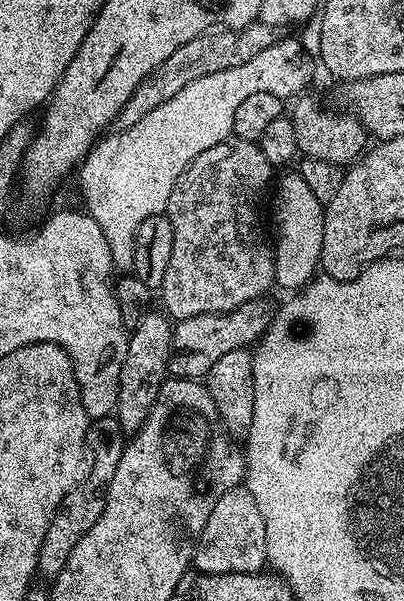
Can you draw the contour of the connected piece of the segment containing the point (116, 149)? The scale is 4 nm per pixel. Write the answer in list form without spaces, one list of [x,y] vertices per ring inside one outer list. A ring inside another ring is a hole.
[[[279,37],[269,49],[261,49],[253,61],[189,81],[181,93],[169,97],[165,105],[157,105],[137,125],[122,128],[120,135],[100,138],[78,168],[77,176],[87,202],[85,210],[101,225],[105,241],[109,241],[112,268],[119,273],[134,272],[133,249],[141,221],[164,214],[177,177],[205,149],[232,138],[233,116],[245,97],[268,91],[281,100],[291,101],[304,94],[310,83],[310,57],[303,55],[297,40]]]

